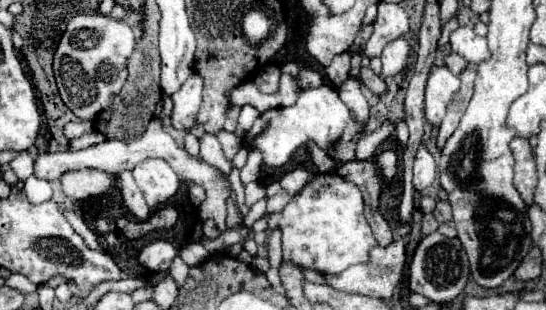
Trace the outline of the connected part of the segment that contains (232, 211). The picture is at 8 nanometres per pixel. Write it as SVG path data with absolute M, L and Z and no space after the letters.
M228 198L226 206L228 206L228 218L226 218L228 228L242 228L242 224L240 224L242 220L240 220L240 216L238 216L238 208L236 208L234 200L232 200L232 198Z

